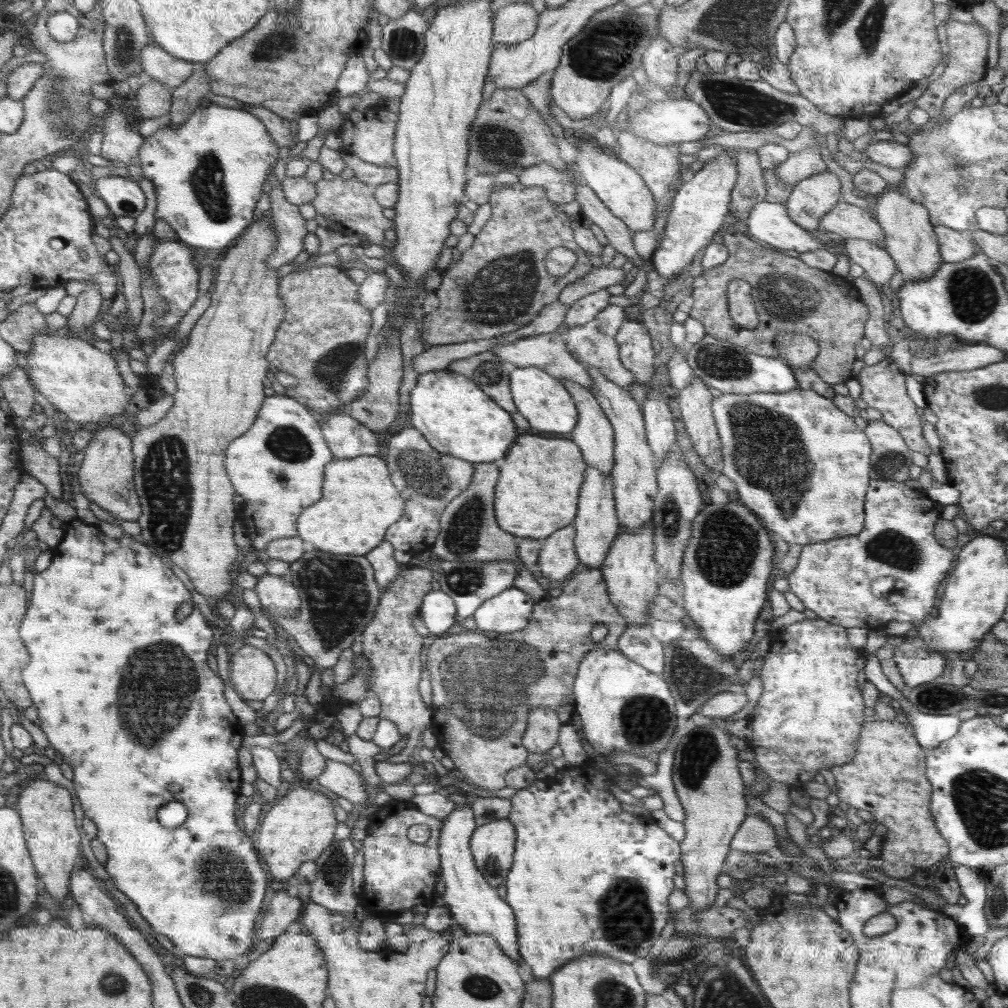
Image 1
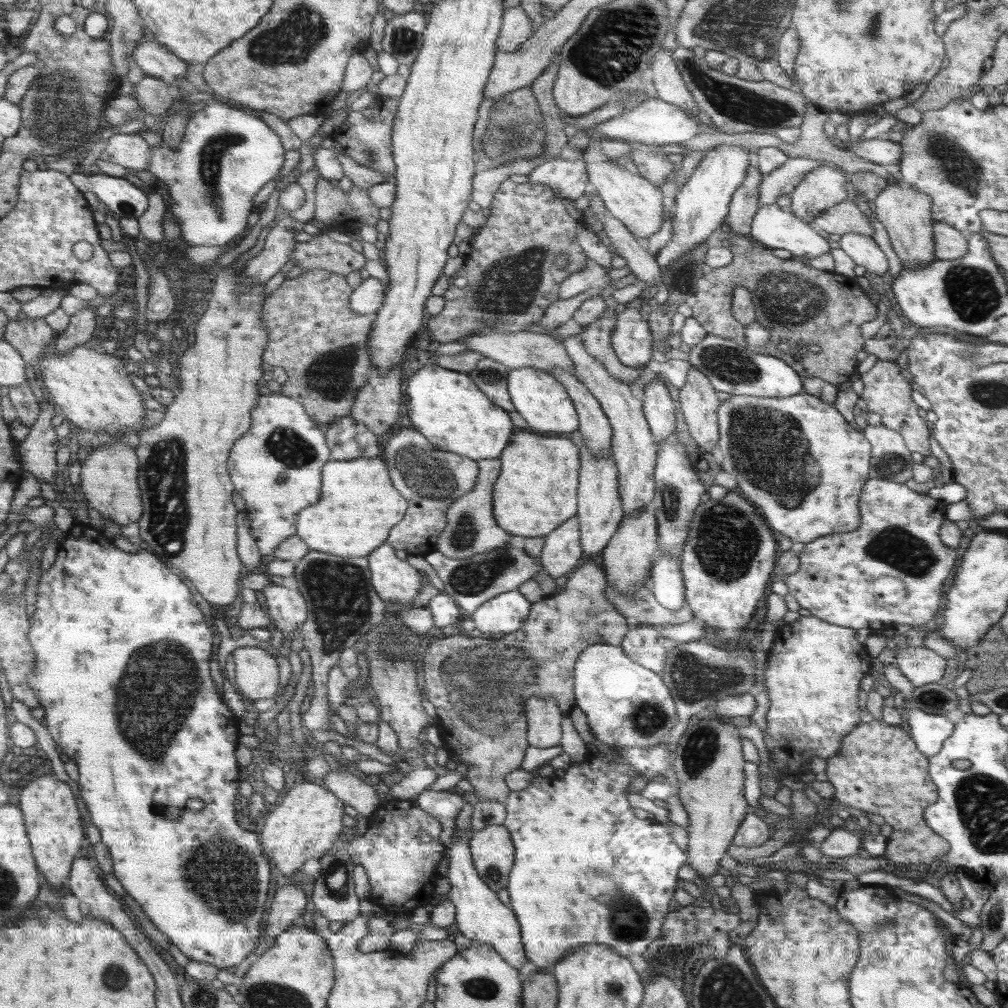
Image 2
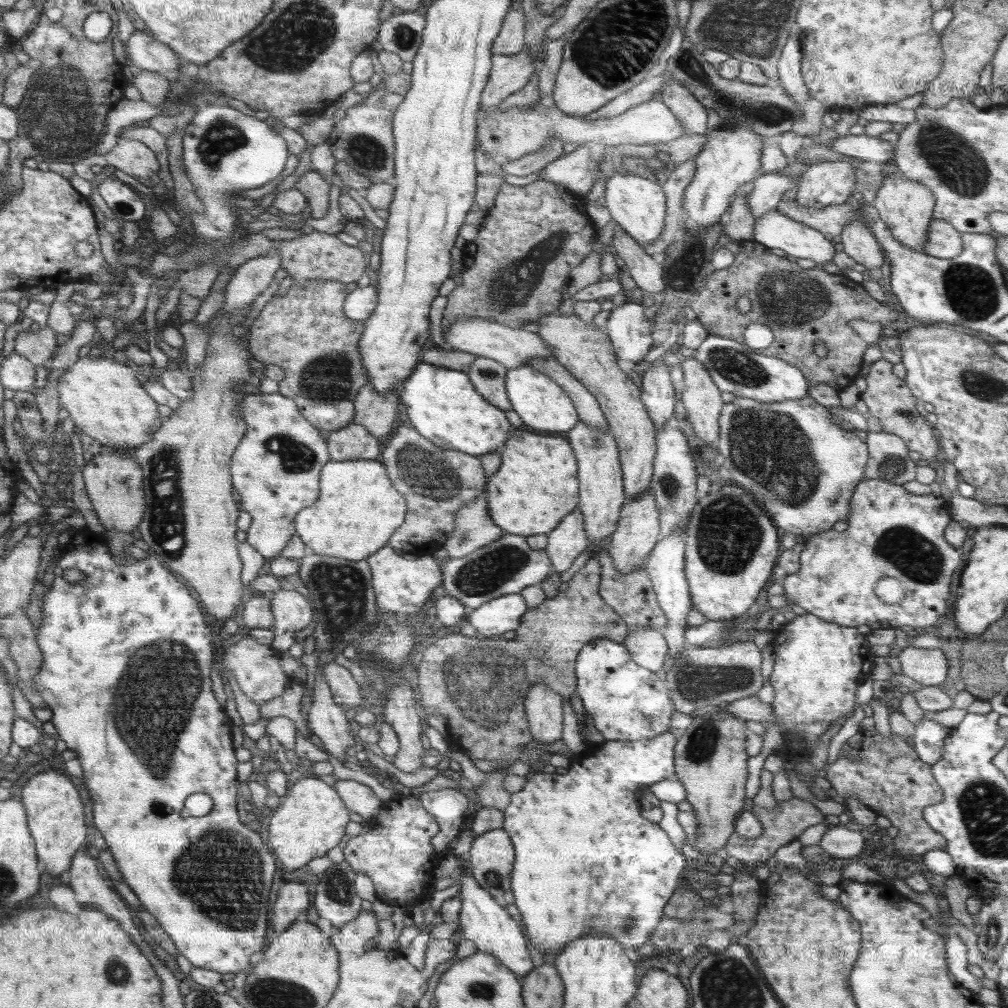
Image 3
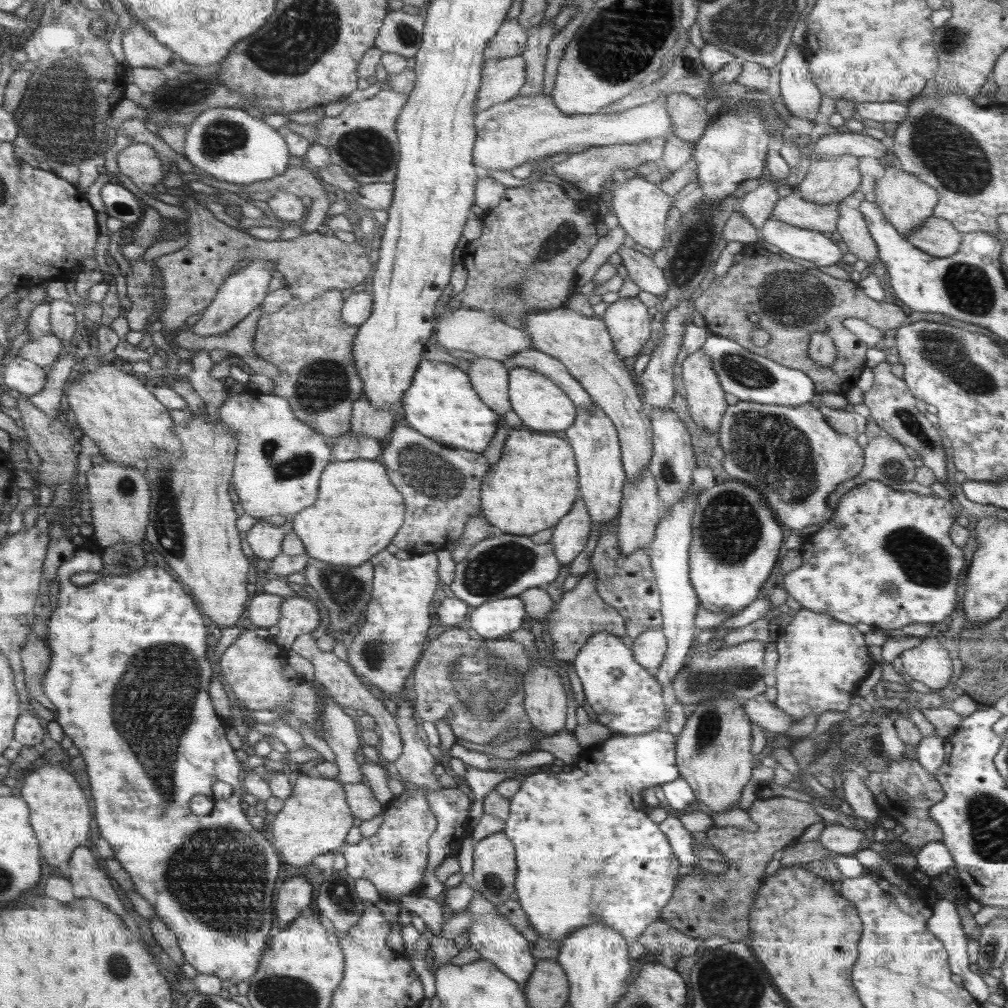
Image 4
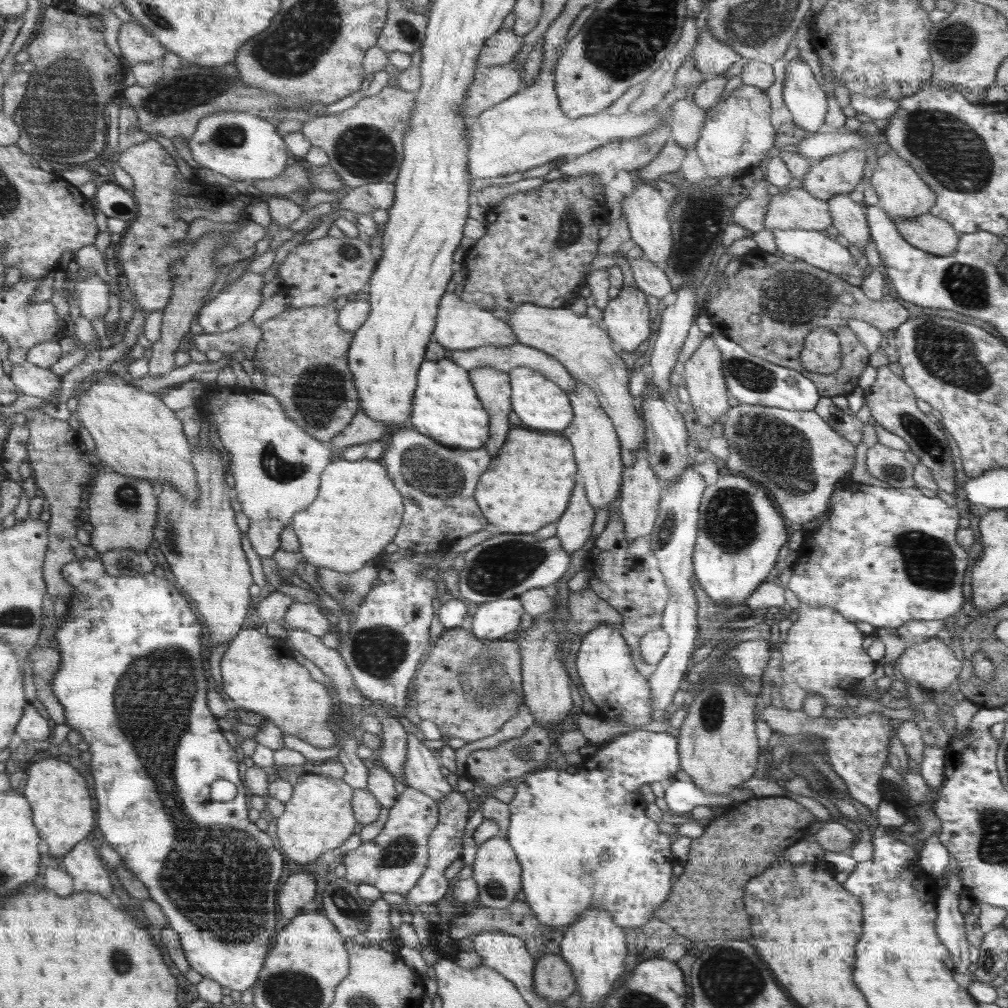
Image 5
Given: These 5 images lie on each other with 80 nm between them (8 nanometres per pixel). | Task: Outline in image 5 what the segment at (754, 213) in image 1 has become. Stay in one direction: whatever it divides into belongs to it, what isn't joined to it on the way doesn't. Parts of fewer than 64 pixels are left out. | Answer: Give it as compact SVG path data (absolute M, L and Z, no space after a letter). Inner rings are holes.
M774 229L770 232L777 250L784 255L792 255L834 275L865 277L849 250L825 232L799 229Z

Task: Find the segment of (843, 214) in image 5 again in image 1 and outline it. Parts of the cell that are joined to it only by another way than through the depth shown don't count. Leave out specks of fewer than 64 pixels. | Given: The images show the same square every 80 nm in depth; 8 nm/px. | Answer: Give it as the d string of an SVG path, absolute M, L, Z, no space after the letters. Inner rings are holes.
M854 238L845 240L844 250L852 264L856 263L864 269L869 281L882 286L890 284L897 267L886 250L866 240L854 240Z

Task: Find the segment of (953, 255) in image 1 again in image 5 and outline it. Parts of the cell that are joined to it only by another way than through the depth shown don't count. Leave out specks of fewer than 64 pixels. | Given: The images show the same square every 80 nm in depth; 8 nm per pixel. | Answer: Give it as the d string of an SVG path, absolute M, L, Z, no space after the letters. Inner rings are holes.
M922 214L912 222L894 223L904 241L936 256L952 255L958 248L960 232L932 214Z

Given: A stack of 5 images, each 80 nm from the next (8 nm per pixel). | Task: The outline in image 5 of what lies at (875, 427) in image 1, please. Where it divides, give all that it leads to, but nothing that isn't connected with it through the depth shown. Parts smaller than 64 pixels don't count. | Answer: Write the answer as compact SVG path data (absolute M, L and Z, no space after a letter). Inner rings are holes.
M877 442L867 450L866 468L872 476L884 480L892 488L914 487L914 465L905 458L904 451Z

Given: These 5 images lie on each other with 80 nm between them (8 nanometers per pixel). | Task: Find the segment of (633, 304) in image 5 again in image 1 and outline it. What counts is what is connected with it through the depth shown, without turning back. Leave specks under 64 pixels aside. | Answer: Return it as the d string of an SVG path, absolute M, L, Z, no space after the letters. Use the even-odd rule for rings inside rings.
M627 319L618 329L615 339L620 361L624 368L634 373L634 382L648 385L654 376L658 361L648 329L642 322Z

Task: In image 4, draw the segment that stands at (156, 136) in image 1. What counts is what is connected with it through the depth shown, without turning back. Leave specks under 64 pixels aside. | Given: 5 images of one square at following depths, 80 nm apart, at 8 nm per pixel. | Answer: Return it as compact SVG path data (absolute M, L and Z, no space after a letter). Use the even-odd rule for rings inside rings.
M211 108L198 116L185 135L185 158L214 178L236 184L270 180L291 160L286 143L274 128L239 108Z

